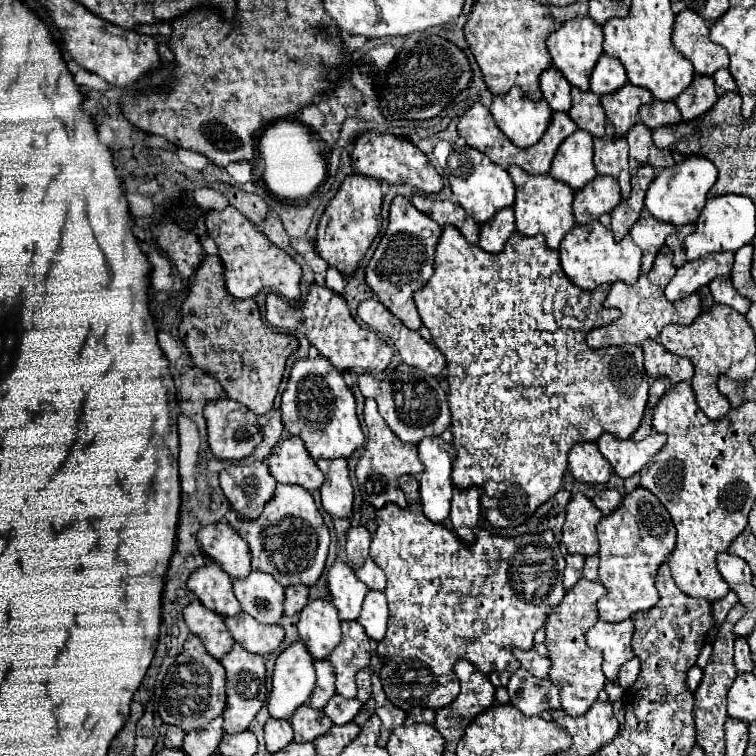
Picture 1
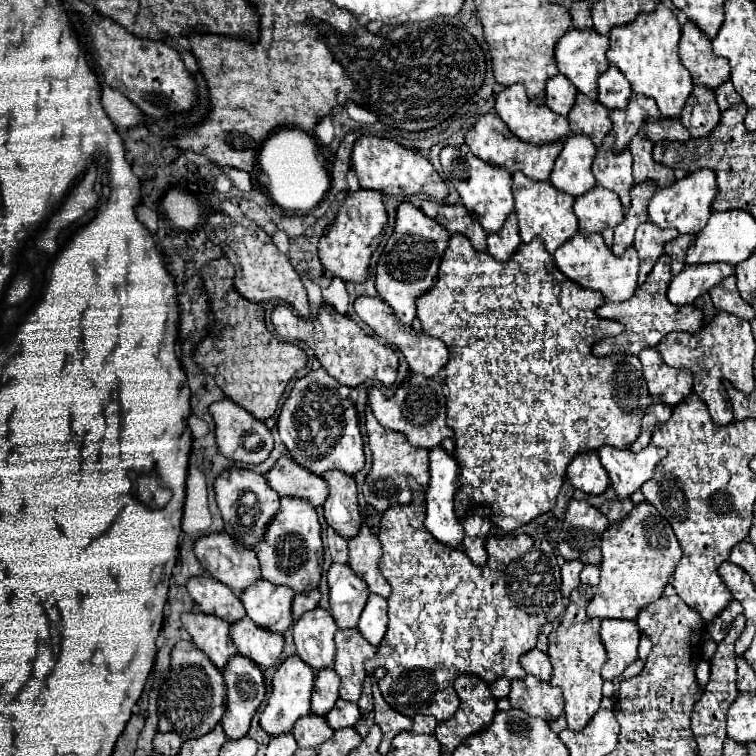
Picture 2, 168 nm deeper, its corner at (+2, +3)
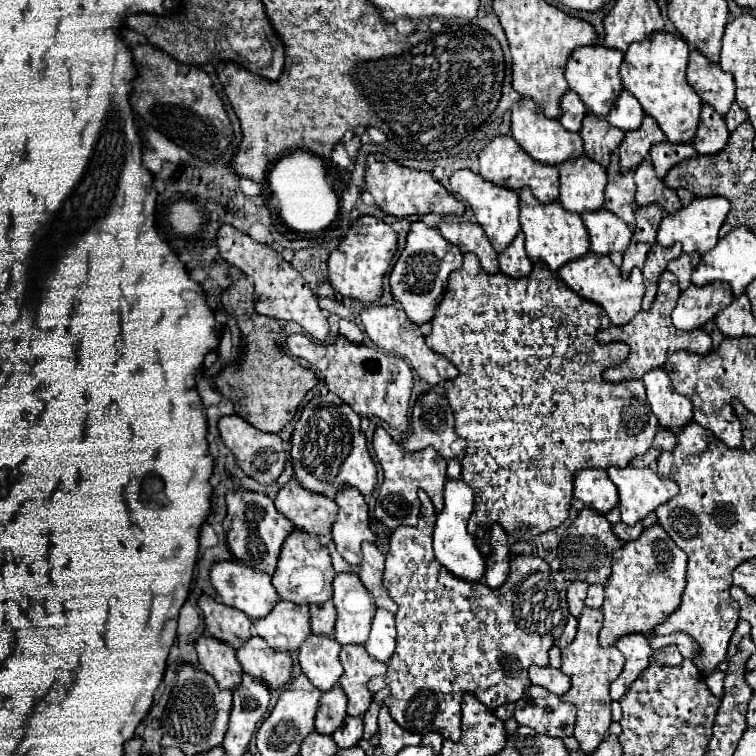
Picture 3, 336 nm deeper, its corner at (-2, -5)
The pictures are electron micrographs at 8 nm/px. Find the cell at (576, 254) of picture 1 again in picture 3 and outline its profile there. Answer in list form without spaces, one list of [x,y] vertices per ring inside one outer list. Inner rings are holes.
[[[588,252],[586,256],[576,258],[574,262],[562,266],[558,270],[558,278],[562,278],[566,282],[566,286],[572,288],[578,296],[582,296],[594,304],[600,304],[606,310],[606,314],[610,316],[612,324],[616,324],[616,326],[630,322],[640,312],[640,304],[642,304],[642,296],[644,296],[644,278],[642,278],[640,268],[634,268],[628,278],[622,278],[620,270],[610,262],[608,256]]]

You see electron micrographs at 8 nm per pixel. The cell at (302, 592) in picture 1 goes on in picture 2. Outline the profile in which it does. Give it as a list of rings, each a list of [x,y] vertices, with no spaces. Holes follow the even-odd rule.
[[[308,590],[308,592],[302,592],[302,594],[296,594],[294,598],[294,618],[298,620],[302,614],[318,608],[318,602],[320,602],[322,594],[320,590]]]

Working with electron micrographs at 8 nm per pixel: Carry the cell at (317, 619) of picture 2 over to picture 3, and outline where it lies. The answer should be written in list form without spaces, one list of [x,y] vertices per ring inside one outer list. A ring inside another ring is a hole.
[[[310,634],[298,652],[302,672],[318,690],[330,690],[342,676],[342,664],[338,658],[340,644],[330,634]]]

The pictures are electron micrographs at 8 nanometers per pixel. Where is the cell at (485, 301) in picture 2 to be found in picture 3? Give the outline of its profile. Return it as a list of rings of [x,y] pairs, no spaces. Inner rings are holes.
[[[464,254],[464,264],[460,270],[450,274],[444,298],[438,304],[436,314],[430,320],[430,324],[432,324],[432,332],[426,336],[426,344],[434,352],[446,356],[460,372],[458,378],[448,380],[444,384],[444,388],[446,388],[446,398],[448,398],[450,408],[456,418],[456,434],[466,440],[466,454],[462,458],[462,480],[474,490],[474,496],[476,496],[474,498],[474,514],[470,516],[470,522],[468,522],[468,532],[474,536],[476,546],[483,556],[487,556],[491,551],[488,540],[490,540],[490,526],[494,522],[498,522],[504,528],[504,532],[508,536],[512,536],[514,540],[530,540],[542,532],[554,530],[568,518],[568,510],[570,510],[570,502],[572,502],[572,478],[574,478],[576,470],[580,470],[580,468],[608,468],[608,466],[624,468],[630,464],[632,458],[644,454],[650,448],[650,444],[656,436],[656,430],[658,430],[658,418],[654,418],[654,414],[650,410],[650,404],[646,400],[646,388],[642,386],[642,380],[610,384],[602,378],[604,368],[622,364],[626,360],[630,348],[626,346],[626,342],[614,342],[614,344],[598,342],[596,332],[600,328],[608,328],[608,324],[610,324],[602,306],[584,302],[584,298],[578,298],[578,294],[574,294],[574,290],[566,290],[566,286],[562,286],[562,282],[558,282],[558,274],[548,270],[548,266],[544,262],[534,262],[534,268],[528,276],[514,280],[502,272],[486,274],[482,270],[476,254]]]

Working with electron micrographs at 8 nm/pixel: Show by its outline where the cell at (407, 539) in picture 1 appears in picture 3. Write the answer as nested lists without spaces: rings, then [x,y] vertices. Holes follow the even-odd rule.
[[[423,490],[418,491],[418,497],[421,503],[418,524],[398,526],[390,534],[390,552],[386,556],[386,568],[382,574],[384,586],[398,604],[396,650],[388,660],[386,672],[390,696],[384,698],[384,704],[404,730],[414,734],[438,732],[444,738],[458,740],[460,702],[466,692],[474,692],[480,702],[490,706],[490,710],[496,710],[500,704],[516,702],[522,698],[526,688],[530,688],[528,668],[532,664],[548,664],[548,648],[562,634],[570,616],[564,598],[566,584],[562,574],[554,572],[540,556],[512,556],[508,578],[496,590],[490,590],[482,582],[468,582],[452,576],[440,566],[440,562],[436,562],[432,550],[432,530],[436,522],[434,506]]]

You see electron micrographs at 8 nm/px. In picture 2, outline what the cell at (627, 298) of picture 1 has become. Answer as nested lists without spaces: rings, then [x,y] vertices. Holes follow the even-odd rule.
[[[662,256],[652,272],[648,274],[644,286],[638,286],[636,288],[636,294],[634,298],[630,298],[630,302],[620,302],[620,304],[612,304],[612,302],[606,302],[604,306],[598,308],[598,316],[600,318],[608,318],[608,320],[616,320],[616,322],[622,322],[626,326],[626,330],[616,336],[616,338],[604,338],[602,342],[596,342],[594,344],[594,356],[598,358],[604,358],[612,352],[616,354],[634,354],[638,356],[640,350],[644,348],[654,348],[668,332],[698,332],[704,324],[704,316],[702,316],[702,310],[694,308],[694,306],[674,306],[668,302],[666,298],[666,288],[670,284],[670,256]]]

